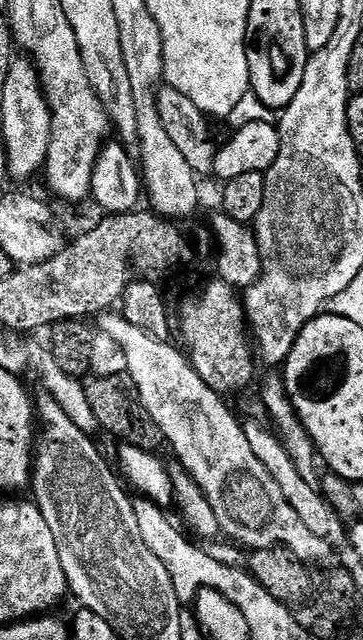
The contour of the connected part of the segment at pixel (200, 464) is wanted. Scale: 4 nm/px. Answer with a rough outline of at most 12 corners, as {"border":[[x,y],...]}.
{"border":[[99,332],[229,542],[333,560],[228,410],[168,341]]}

